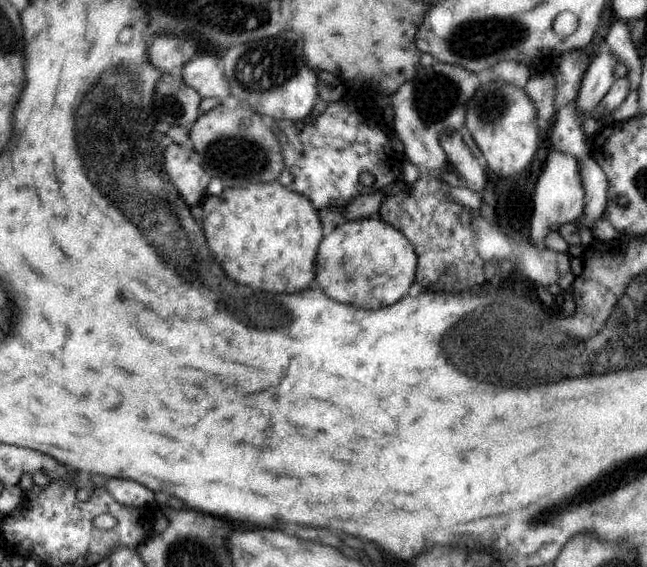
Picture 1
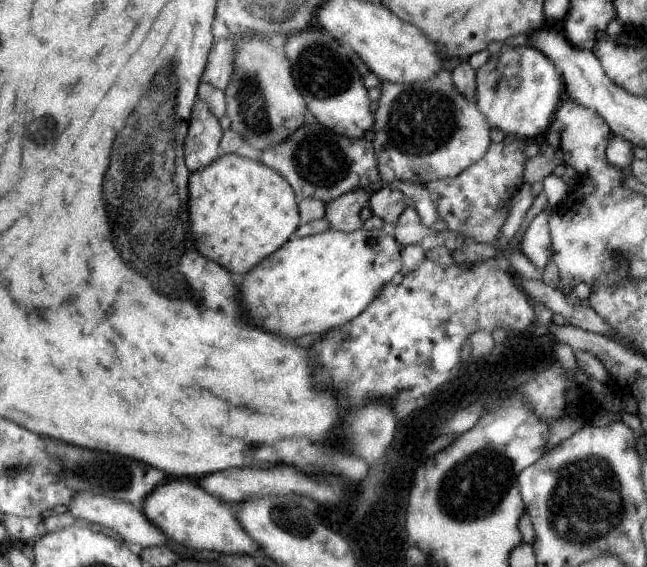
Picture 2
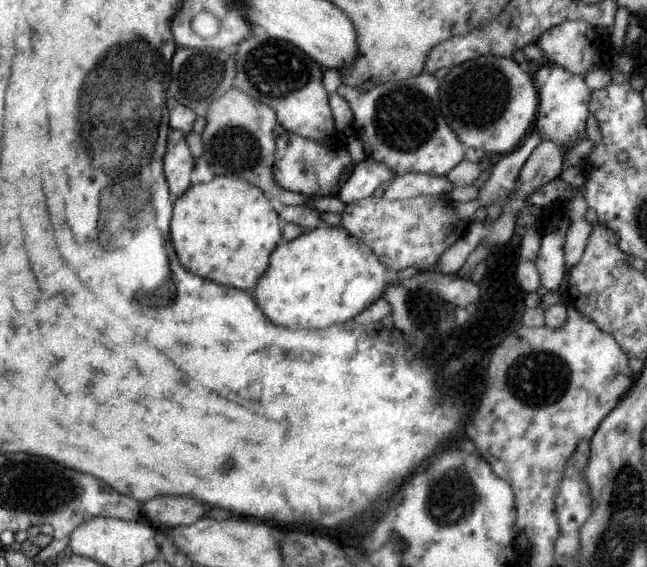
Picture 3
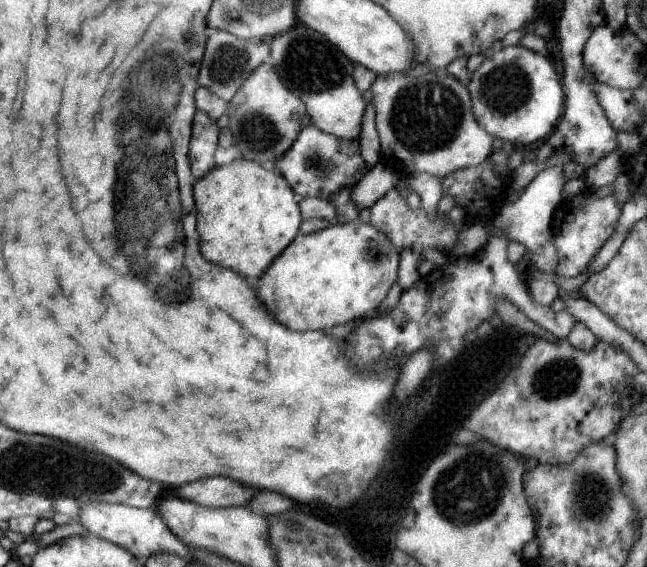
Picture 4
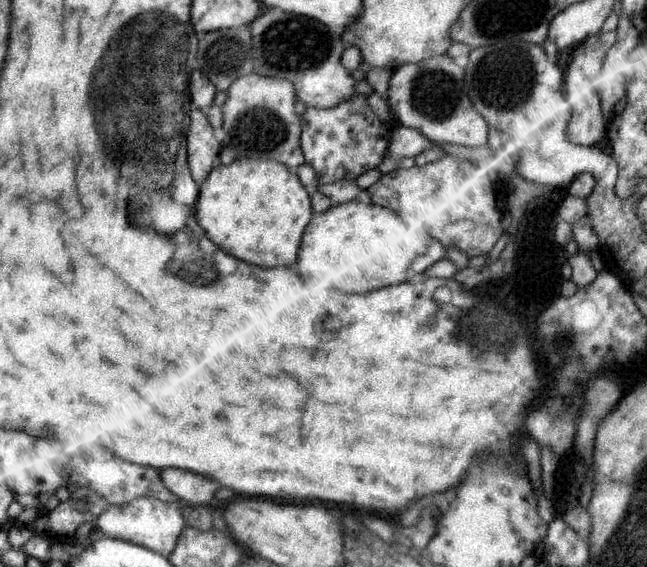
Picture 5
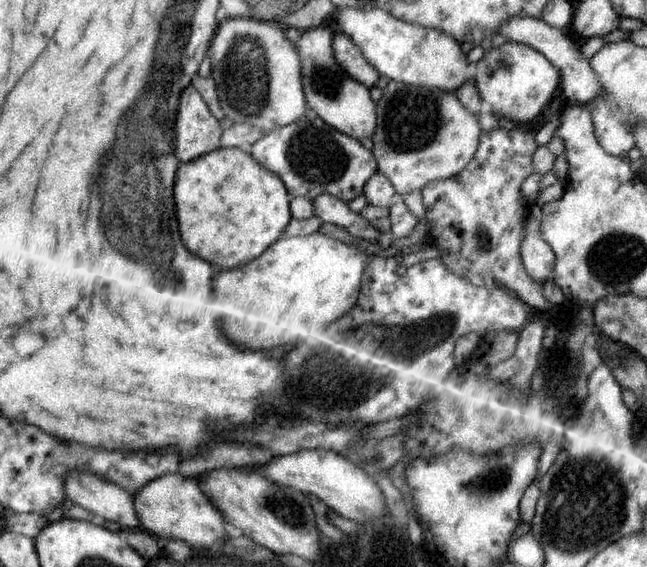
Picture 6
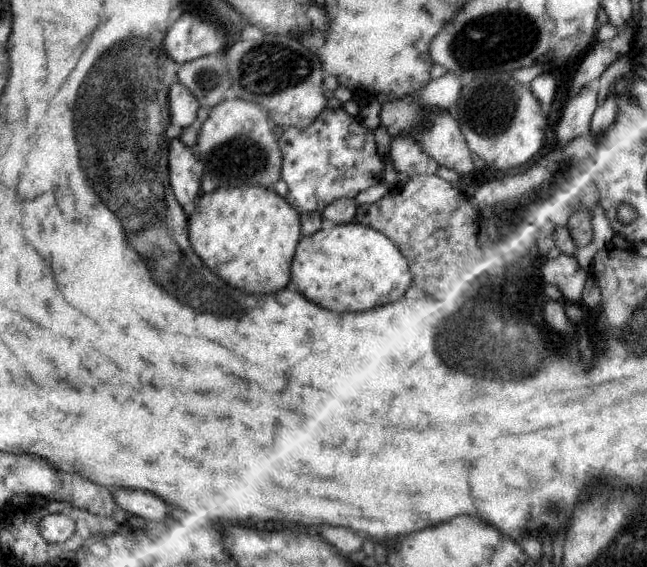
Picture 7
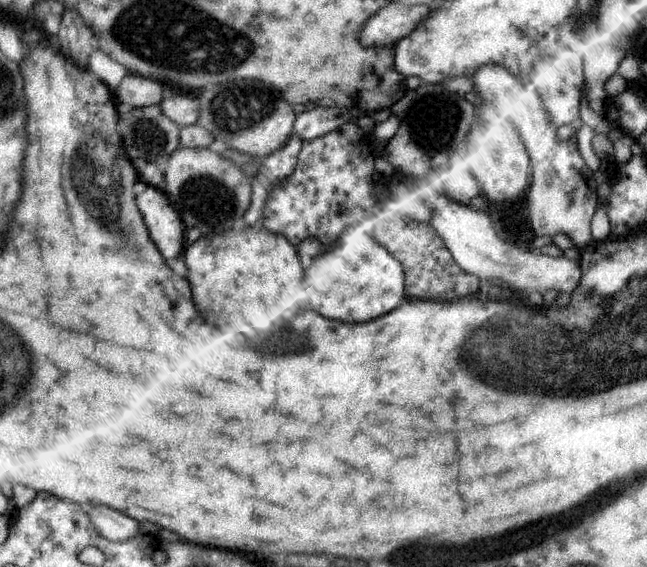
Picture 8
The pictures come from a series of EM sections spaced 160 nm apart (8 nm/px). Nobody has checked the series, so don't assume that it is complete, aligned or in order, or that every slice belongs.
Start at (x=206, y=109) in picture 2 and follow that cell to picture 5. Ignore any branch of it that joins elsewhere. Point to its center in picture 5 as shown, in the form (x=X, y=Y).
(x=204, y=148)

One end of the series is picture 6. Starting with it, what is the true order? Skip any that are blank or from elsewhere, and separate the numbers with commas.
6, 2, 4, 3, 5, 7, 1, 8

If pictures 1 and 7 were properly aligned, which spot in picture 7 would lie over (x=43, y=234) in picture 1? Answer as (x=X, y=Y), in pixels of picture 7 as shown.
(x=42, y=241)

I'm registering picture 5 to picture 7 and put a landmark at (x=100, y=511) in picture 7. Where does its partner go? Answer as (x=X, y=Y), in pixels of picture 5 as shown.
(x=126, y=491)

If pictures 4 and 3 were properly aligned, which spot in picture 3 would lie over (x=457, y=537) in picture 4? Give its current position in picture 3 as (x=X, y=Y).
(x=444, y=541)

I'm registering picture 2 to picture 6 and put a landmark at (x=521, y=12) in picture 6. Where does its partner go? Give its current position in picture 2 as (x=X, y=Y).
(x=525, y=13)

